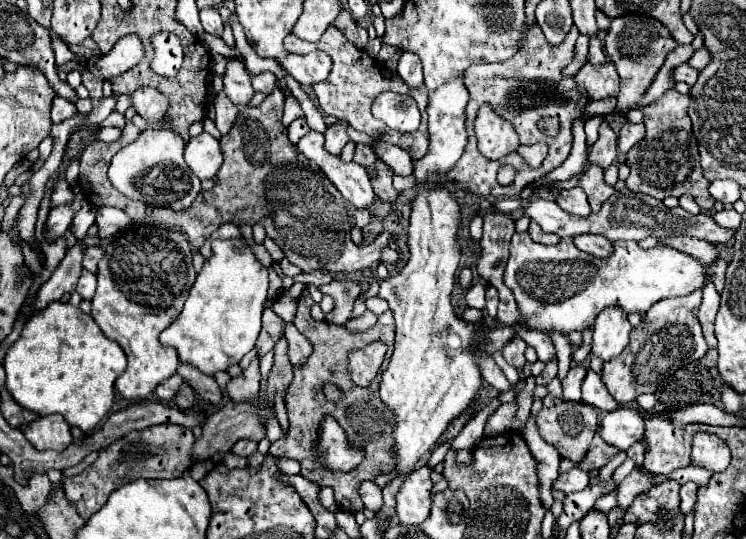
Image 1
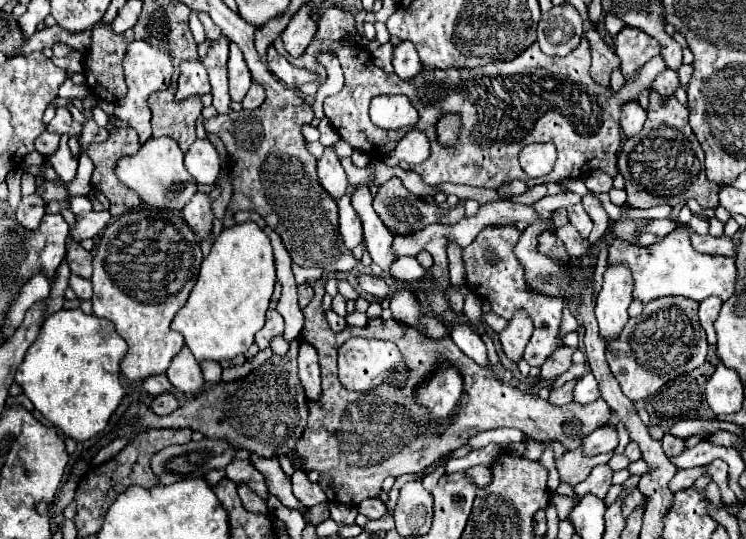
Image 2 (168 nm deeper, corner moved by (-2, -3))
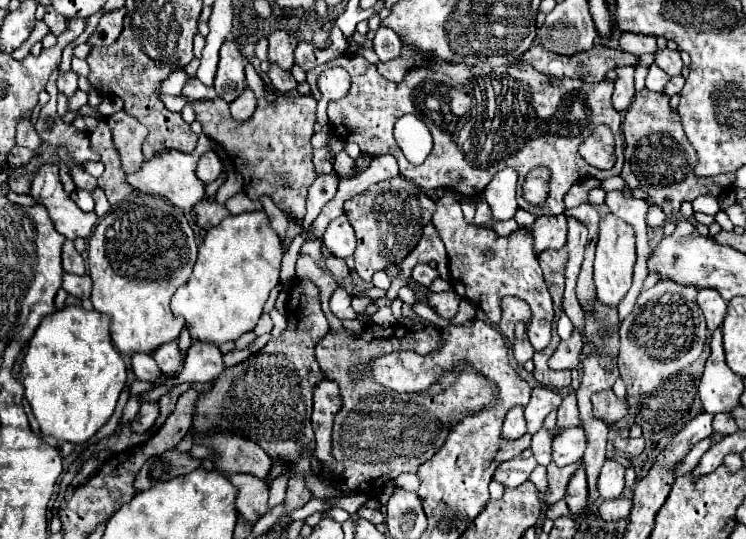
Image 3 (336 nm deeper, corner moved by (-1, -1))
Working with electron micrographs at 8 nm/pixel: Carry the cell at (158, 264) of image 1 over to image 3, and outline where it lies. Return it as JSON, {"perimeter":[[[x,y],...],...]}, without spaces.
{"perimeter":[[[132,190],[126,202],[118,202],[110,208],[110,212],[98,222],[92,238],[88,240],[88,276],[92,278],[92,304],[98,312],[106,312],[112,318],[110,334],[116,348],[124,354],[146,352],[152,354],[156,346],[164,342],[172,342],[178,338],[184,320],[174,316],[170,310],[170,298],[178,286],[188,282],[192,274],[192,266],[196,262],[198,246],[194,238],[194,230],[180,208],[174,208],[168,200],[158,196],[146,196]]]}

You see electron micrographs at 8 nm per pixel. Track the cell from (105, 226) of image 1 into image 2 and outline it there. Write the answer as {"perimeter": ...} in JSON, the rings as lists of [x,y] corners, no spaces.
{"perimeter":[[[93,210],[93,212],[77,216],[77,228],[73,230],[73,240],[81,242],[85,238],[95,238],[101,230],[107,228],[109,220],[111,220],[109,210],[101,210],[101,212]]]}

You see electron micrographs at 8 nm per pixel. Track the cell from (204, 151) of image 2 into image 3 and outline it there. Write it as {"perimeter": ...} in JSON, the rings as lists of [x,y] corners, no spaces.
{"perimeter":[[[208,150],[208,152],[200,158],[196,170],[198,170],[198,172],[196,172],[198,178],[200,178],[204,184],[210,184],[210,182],[214,182],[214,180],[218,178],[218,174],[222,172],[222,162],[220,162],[220,158],[218,158],[218,154],[216,154],[214,150]]]}

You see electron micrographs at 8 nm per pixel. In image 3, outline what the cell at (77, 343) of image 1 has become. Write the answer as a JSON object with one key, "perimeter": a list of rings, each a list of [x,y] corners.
{"perimeter":[[[66,306],[50,316],[44,316],[36,328],[20,368],[20,380],[26,388],[26,400],[40,424],[42,434],[54,436],[60,442],[82,444],[92,438],[112,416],[118,396],[126,384],[126,366],[110,338],[110,318],[96,310],[88,312],[82,306]]]}

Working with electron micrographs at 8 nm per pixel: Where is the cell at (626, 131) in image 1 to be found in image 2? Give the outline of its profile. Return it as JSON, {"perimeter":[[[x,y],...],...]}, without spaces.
{"perimeter":[[[627,102],[623,106],[623,114],[621,114],[621,128],[625,132],[625,136],[635,136],[637,132],[641,132],[645,120],[647,120],[647,112],[639,106],[639,102]]]}

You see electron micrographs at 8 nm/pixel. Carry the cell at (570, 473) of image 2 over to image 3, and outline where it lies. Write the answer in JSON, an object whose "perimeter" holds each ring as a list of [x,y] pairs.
{"perimeter":[[[582,462],[572,464],[572,466],[564,466],[564,468],[558,468],[558,466],[552,466],[552,464],[546,466],[548,490],[546,490],[546,496],[542,496],[542,502],[546,506],[556,504],[564,496],[564,490],[568,486],[568,478],[572,478],[572,474],[576,472],[576,466],[582,466]]]}

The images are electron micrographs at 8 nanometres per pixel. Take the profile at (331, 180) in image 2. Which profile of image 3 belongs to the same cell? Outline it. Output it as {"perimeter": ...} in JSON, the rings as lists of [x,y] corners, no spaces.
{"perimeter":[[[324,174],[318,176],[312,186],[308,188],[308,202],[306,202],[306,216],[302,218],[302,230],[308,230],[316,216],[322,212],[324,204],[336,194],[338,188],[338,178],[336,174]]]}

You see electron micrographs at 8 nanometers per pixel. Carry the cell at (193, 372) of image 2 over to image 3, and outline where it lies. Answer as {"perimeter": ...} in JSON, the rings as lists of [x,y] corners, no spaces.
{"perimeter":[[[176,342],[162,344],[160,348],[156,348],[152,352],[152,358],[156,360],[158,368],[164,374],[180,374],[182,366],[184,366],[184,358],[180,356],[180,350],[178,350],[178,344]]]}

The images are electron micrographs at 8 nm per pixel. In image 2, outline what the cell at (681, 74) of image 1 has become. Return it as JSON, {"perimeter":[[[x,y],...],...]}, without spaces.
{"perimeter":[[[665,70],[657,80],[653,82],[653,90],[657,90],[661,96],[671,96],[679,88],[679,74],[675,70]]]}

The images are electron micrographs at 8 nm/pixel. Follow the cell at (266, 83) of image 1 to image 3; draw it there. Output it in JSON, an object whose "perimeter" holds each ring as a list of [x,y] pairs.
{"perimeter":[[[244,90],[232,104],[230,104],[230,114],[236,116],[236,120],[250,120],[250,116],[254,114],[254,106],[256,106],[256,98],[252,96],[252,90]]]}

